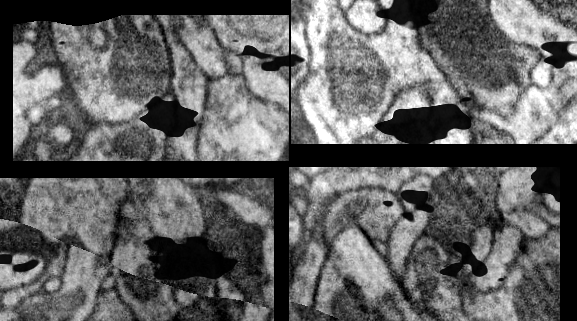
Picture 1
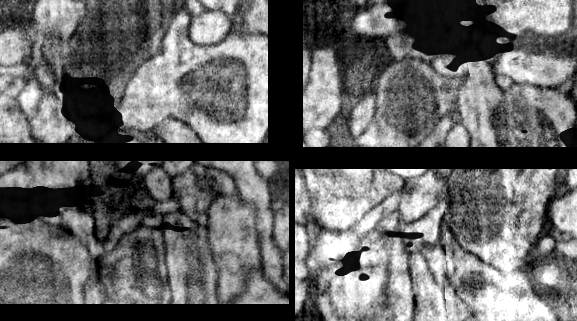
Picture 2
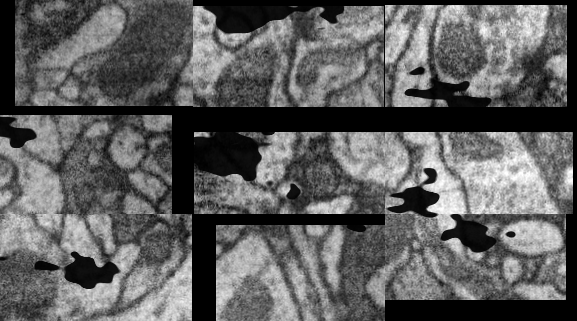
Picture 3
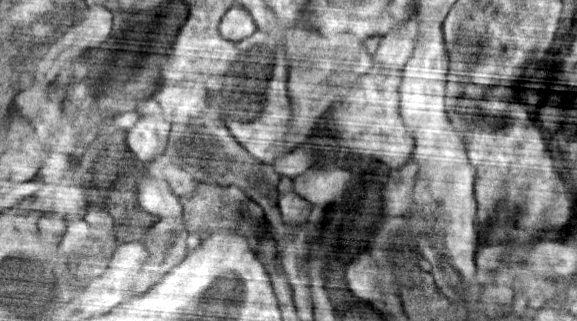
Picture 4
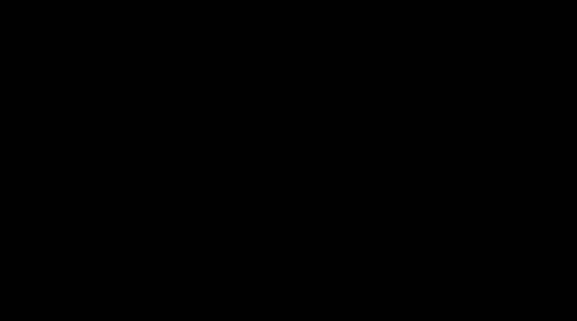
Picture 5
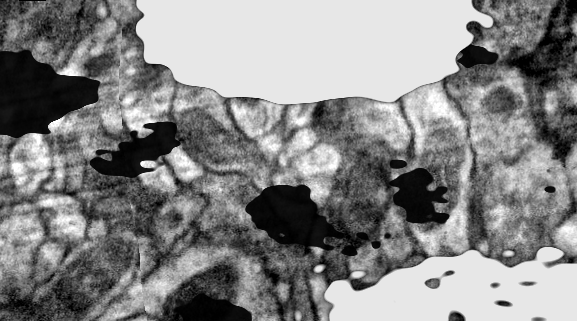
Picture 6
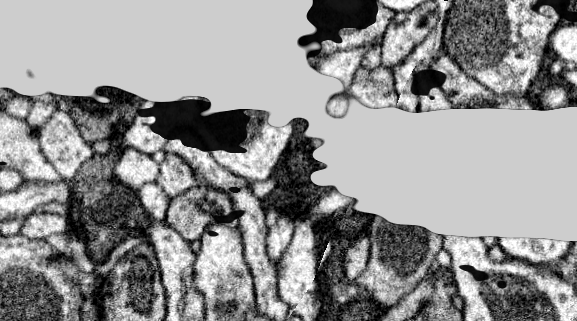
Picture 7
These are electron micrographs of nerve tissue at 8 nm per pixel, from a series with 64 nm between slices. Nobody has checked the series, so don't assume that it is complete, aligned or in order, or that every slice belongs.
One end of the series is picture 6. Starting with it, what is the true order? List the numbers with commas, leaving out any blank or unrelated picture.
6, 4, 3, 1, 7, 2

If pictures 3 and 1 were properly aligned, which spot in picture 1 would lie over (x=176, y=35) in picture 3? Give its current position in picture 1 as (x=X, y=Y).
(x=438, y=26)

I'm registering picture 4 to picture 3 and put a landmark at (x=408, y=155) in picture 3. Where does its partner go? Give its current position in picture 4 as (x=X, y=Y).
(x=413, y=131)

